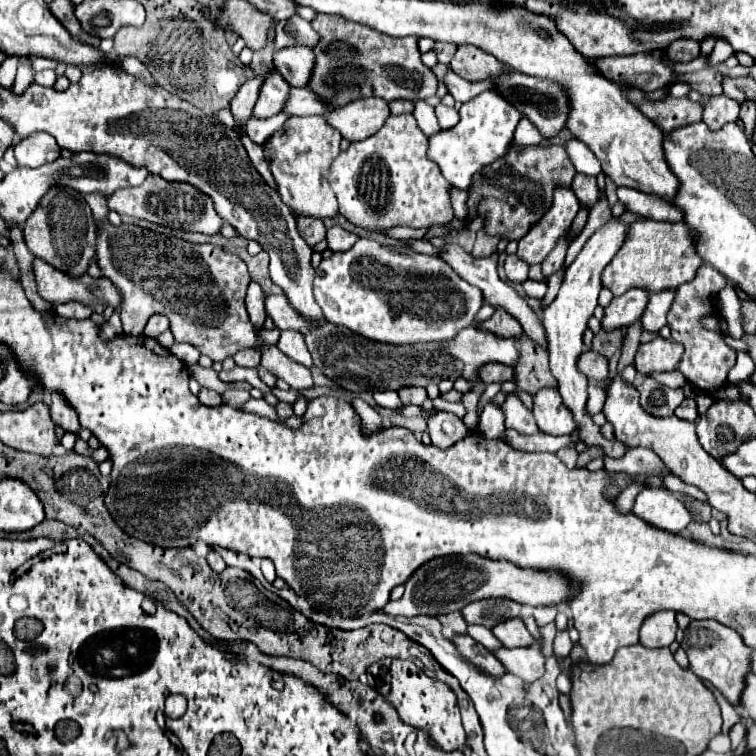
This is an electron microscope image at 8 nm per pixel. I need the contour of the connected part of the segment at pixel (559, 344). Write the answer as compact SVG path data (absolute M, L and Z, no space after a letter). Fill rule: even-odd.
M610 218L602 228L598 228L590 236L590 240L584 244L584 248L580 250L576 260L566 268L566 276L564 276L564 282L560 286L560 292L558 292L556 300L544 310L544 320L542 320L542 324L546 328L546 334L548 334L550 372L558 380L558 392L560 392L566 408L570 408L570 412L574 414L574 420L578 424L580 442L584 442L586 446L602 448L602 454L610 456L610 458L621 457L626 452L627 447L622 442L618 442L618 440L604 438L602 432L600 432L600 426L596 426L592 422L592 418L588 416L588 410L586 410L586 402L588 402L586 386L588 386L588 380L576 368L576 360L584 350L582 334L586 330L588 318L592 316L592 312L594 312L594 308L598 304L596 300L598 300L598 294L602 290L600 274L610 264L610 260L616 256L616 252L622 248L626 236L628 236L628 224L622 224L616 218Z

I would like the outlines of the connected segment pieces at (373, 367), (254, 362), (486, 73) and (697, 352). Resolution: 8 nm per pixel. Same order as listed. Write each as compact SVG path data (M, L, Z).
M284 294L266 298L266 314L274 320L280 330L296 330L304 336L308 350L314 360L314 370L330 378L340 388L350 392L378 392L378 390L400 390L404 386L426 386L430 382L440 380L458 380L460 376L474 384L474 390L464 394L462 404L468 408L464 418L470 430L478 428L476 406L480 396L484 394L486 384L478 378L478 370L488 362L500 362L514 366L518 362L518 348L514 338L500 338L490 332L482 332L478 328L464 328L454 336L454 340L442 344L374 344L374 340L366 340L350 332L348 328L338 328L326 320L306 320Z
M240 350L234 354L234 362L236 366L244 366L244 368L256 368L260 364L260 354L258 350Z
M468 44L458 46L450 62L450 68L468 82L482 82L486 78L500 76L502 72L510 72L510 68L500 60L496 60L492 54Z
M708 264L702 266L692 282L676 288L674 304L668 312L668 322L666 322L670 326L672 340L682 342L682 346L684 346L684 356L678 364L678 372L684 374L686 382L692 388L696 388L698 392L704 392L704 394L714 394L716 390L724 388L728 382L726 380L728 372L736 362L736 350L732 350L724 342L724 334L720 330L708 330L702 326L702 318L706 318L706 316L722 318L720 306L718 306L718 292L724 286L726 286L726 278L718 270L710 268Z

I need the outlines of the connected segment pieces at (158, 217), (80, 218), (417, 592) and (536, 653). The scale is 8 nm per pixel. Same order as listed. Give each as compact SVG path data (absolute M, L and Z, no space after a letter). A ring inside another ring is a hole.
M150 174L140 186L136 188L120 188L114 192L114 196L106 198L108 210L114 210L118 214L134 216L134 218L144 218L168 228L176 230L190 230L190 232L202 232L202 234L218 234L220 226L224 220L216 214L212 200L198 192L190 184L180 184L180 182L168 182L162 180L160 176Z
M50 188L48 194L42 198L40 206L30 214L30 218L22 226L24 240L28 250L48 262L50 266L66 272L68 276L82 276L86 274L92 258L94 258L94 244L96 244L96 222L88 206L80 206L78 196L66 188Z
M444 556L426 562L406 582L406 592L398 602L388 602L384 612L392 616L440 616L454 610L462 610L468 602L500 596L500 562L468 556ZM472 588L472 594L470 594Z
M534 644L530 648L500 648L498 652L494 652L496 658L516 676L520 676L526 684L538 680L540 676L544 676L546 668L546 658L540 652L540 646Z

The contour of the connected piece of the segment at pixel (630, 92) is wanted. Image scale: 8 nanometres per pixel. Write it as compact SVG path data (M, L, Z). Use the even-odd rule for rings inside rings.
M624 88L624 96L636 104L658 128L668 134L674 128L696 124L702 120L702 102L692 102L690 98L666 98L664 102L644 100L644 92L636 88Z

